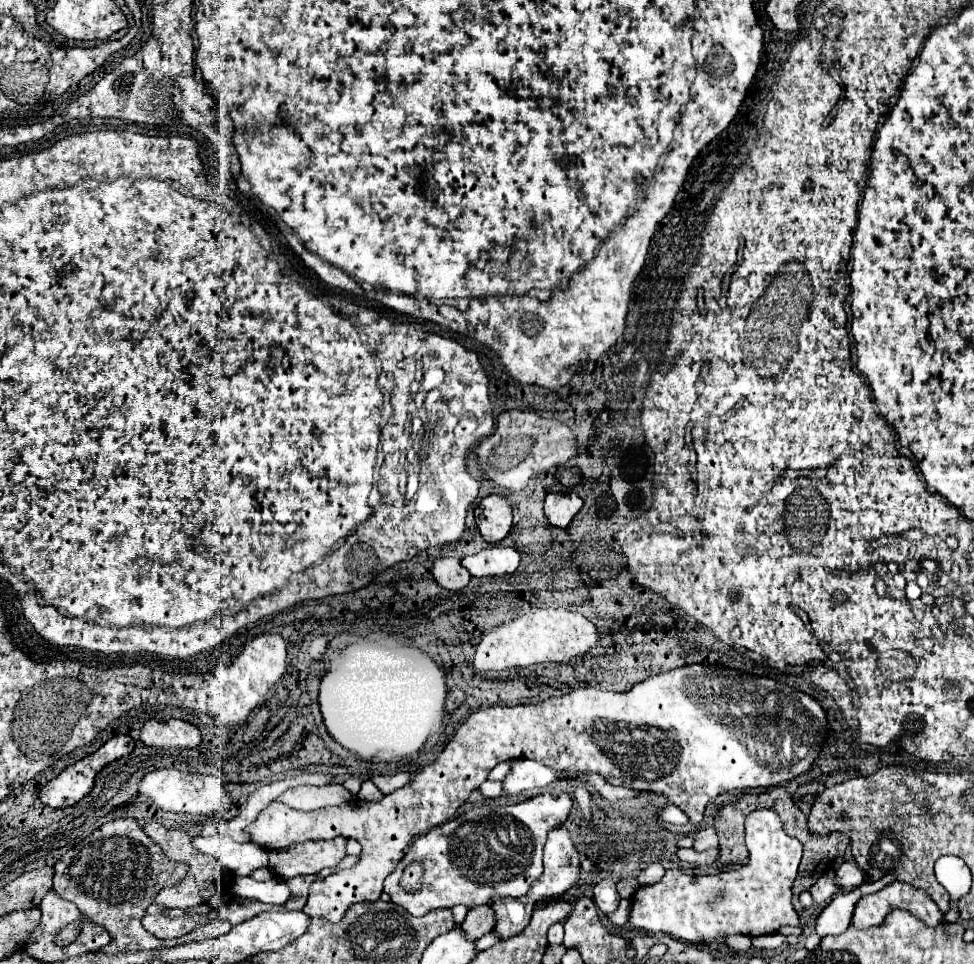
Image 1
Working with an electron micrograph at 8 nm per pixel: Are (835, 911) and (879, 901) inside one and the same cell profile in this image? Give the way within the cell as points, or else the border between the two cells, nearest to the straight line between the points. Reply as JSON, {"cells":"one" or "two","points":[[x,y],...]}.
{"cells":"two","points":[[851,925],[858,900],[878,892],[884,886],[895,881]]}

